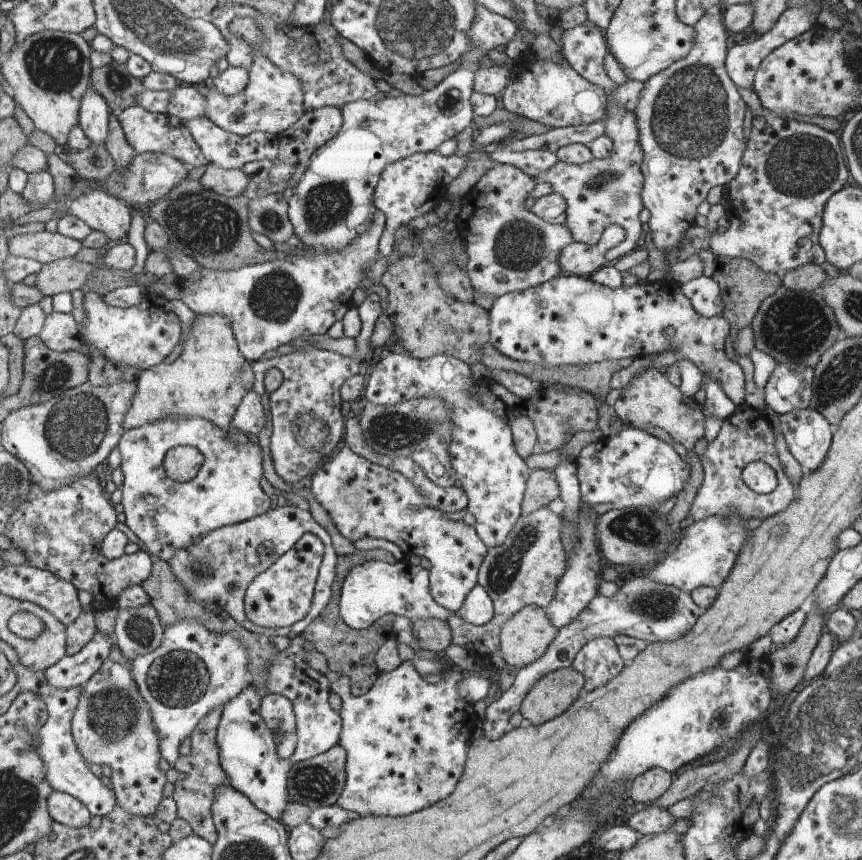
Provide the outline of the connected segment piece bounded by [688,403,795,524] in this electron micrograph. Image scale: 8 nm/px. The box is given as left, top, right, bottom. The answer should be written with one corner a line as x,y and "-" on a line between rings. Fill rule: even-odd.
742,403
730,418
727,418
720,428
717,437
708,444
701,463
704,478
698,494
690,506
689,516
694,521
704,520
716,515
742,516
755,524
762,519
775,517
778,512
786,510
788,504
795,498
795,487
788,478
776,451
776,426
772,425
772,418
768,418
765,410
760,411
-
762,461
768,463
776,473
777,487
770,493
757,494
746,486
742,472
748,464

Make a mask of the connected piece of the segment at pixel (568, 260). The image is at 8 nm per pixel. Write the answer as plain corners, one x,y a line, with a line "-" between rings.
574,241
559,256
563,274
590,277
598,269
602,269
608,260
606,254
598,250
597,245
589,245

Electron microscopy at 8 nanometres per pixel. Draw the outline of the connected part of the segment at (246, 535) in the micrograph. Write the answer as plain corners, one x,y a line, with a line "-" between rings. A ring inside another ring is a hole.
304,505
273,507
272,510
267,510
264,514
250,518
250,520
212,530
211,533
197,539
188,548
176,550
170,560
170,565
176,578
183,583
184,587
187,587
192,600
217,604
247,631
264,636
289,639
302,635
304,629
308,628
315,618
319,617
325,606
328,606
331,594
330,586
336,578
336,552
334,552
334,546
330,546
330,536
322,526
318,526
314,522
314,518
310,516
310,511
304,512
-
306,533
314,534
324,545
324,556
319,568
320,574
315,582
312,604
308,614
296,624
288,627
268,629
254,624
245,612
244,596
248,585
258,574
268,570

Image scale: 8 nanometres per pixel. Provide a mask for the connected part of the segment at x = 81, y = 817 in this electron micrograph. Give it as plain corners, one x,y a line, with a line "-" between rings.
52,791
51,796
47,798
47,809
54,822
69,827
86,827
92,820
84,803
66,792

